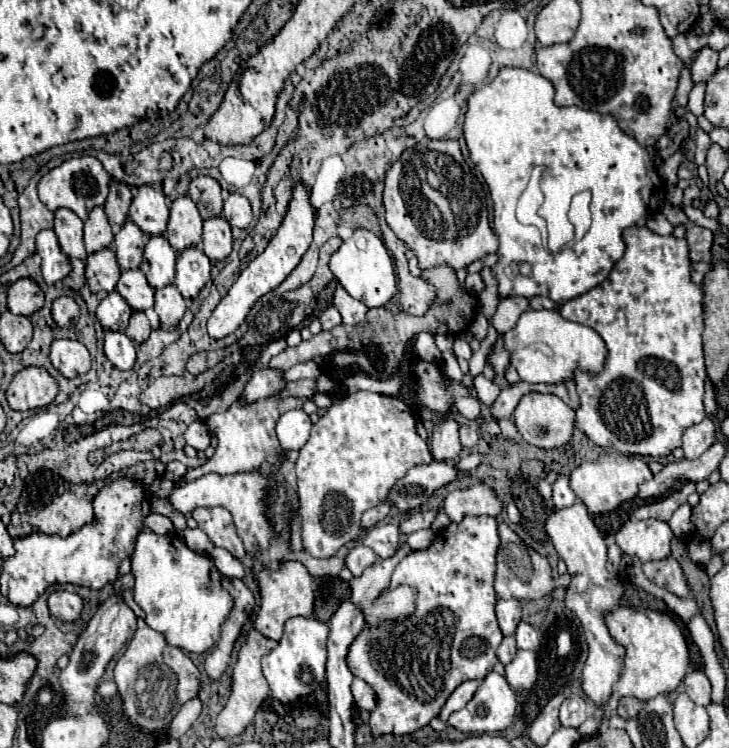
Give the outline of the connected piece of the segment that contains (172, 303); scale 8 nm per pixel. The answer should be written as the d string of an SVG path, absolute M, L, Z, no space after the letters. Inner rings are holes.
M173 284L155 290L155 312L159 314L161 324L175 328L185 310L187 310L185 298L181 298L181 292Z

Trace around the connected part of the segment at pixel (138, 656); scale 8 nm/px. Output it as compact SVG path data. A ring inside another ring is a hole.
M137 620L137 630L135 630L133 638L129 640L125 652L117 660L115 682L117 682L119 694L123 698L125 714L129 716L129 720L133 724L137 724L141 730L153 732L153 730L161 730L167 722L171 722L173 716L177 714L177 710L181 708L181 704L199 692L199 670L195 668L191 658L185 656L185 652L181 648L169 646L169 642L165 642L165 636L161 632L153 630L145 620Z

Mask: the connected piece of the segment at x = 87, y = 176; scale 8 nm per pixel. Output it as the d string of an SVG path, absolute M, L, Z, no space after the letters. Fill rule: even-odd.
M77 156L77 158L69 158L63 164L55 166L53 170L49 170L45 176L41 176L39 184L37 184L37 192L41 202L49 208L49 210L57 210L57 208L69 208L73 210L81 220L87 218L89 210L93 206L103 206L105 198L107 198L107 190L109 190L109 174L105 172L105 168L101 166L101 162L93 156Z

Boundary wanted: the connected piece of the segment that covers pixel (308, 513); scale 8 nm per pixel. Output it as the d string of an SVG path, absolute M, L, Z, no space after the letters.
M355 392L339 402L333 402L319 422L313 424L311 436L299 450L299 458L295 462L305 550L315 558L329 558L337 554L345 542L357 536L361 528L361 514L387 500L389 490L407 474L409 468L417 464L429 464L431 460L433 456L427 448L427 442L415 432L415 416L399 398L375 392Z

